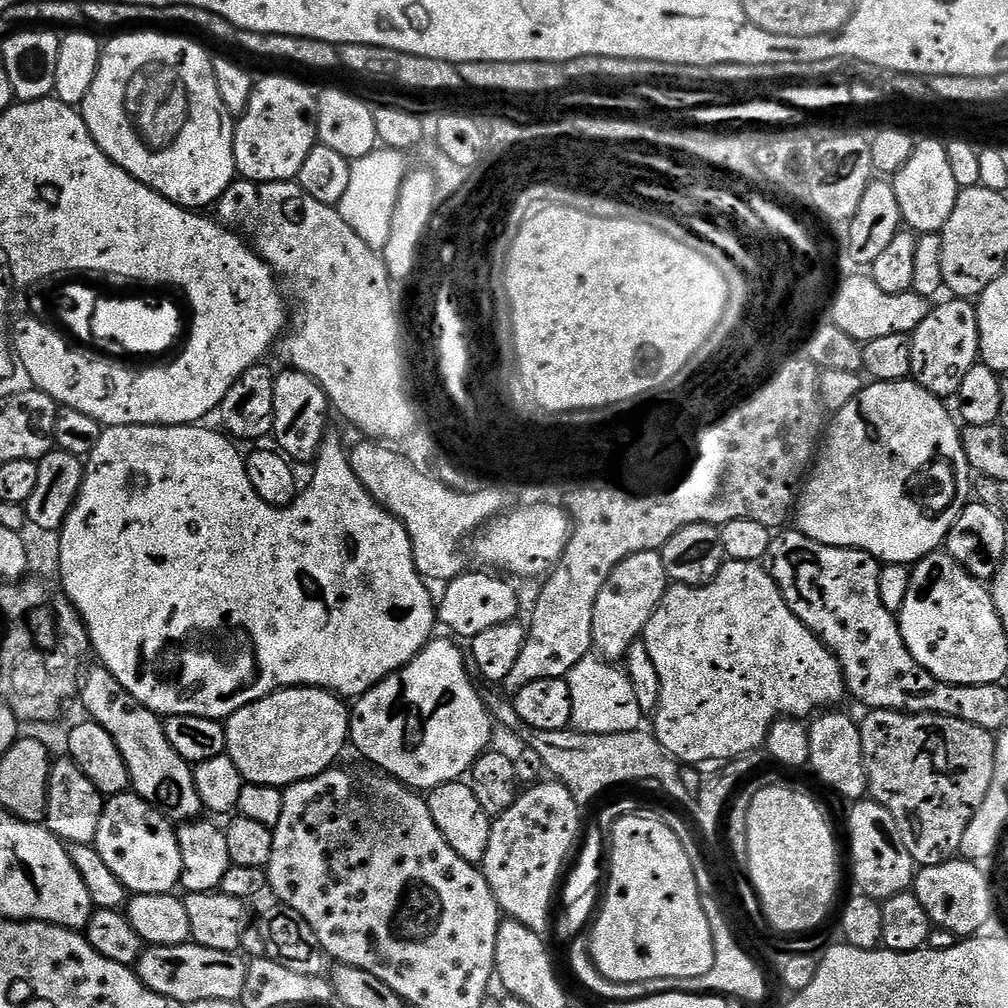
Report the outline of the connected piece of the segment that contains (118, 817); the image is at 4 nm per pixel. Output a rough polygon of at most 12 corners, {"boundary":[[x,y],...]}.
{"boundary":[[127,791],[105,799],[94,847],[129,893],[172,894],[173,821]]}

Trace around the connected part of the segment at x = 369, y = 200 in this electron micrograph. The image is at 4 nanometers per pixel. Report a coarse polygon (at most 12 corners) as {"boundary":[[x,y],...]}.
{"boundary":[[403,152],[351,161],[338,211],[366,246],[390,238]]}

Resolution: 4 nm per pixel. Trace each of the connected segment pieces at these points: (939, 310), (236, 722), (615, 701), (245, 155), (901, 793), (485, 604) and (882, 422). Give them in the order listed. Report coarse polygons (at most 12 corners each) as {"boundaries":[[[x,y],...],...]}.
{"boundaries":[[[975,303],[929,307],[910,334],[911,379],[959,393],[980,360]],[[280,688],[229,716],[226,754],[285,789],[337,763],[350,708]],[[590,654],[568,672],[571,727],[641,727],[623,667]],[[288,76],[255,81],[235,121],[243,179],[295,181],[317,97]],[[869,711],[867,795],[945,864],[994,782],[996,736]],[[465,570],[447,581],[438,620],[456,638],[511,624],[516,588]],[[908,380],[831,417],[794,524],[915,565],[974,473]]]}

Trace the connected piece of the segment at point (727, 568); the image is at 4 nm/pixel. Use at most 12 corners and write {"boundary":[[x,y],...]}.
{"boundary":[[759,563],[672,584],[644,628],[654,735],[755,753],[846,700]]}

